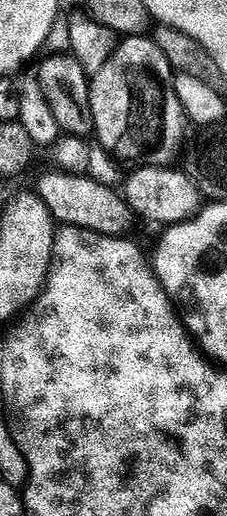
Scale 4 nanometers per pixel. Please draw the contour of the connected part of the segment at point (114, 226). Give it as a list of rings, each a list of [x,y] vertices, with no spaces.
[[[51,172],[42,174],[34,187],[60,225],[78,225],[113,235],[129,232],[127,229],[131,227],[132,219],[134,220],[134,210],[115,188],[98,183],[83,173]]]

